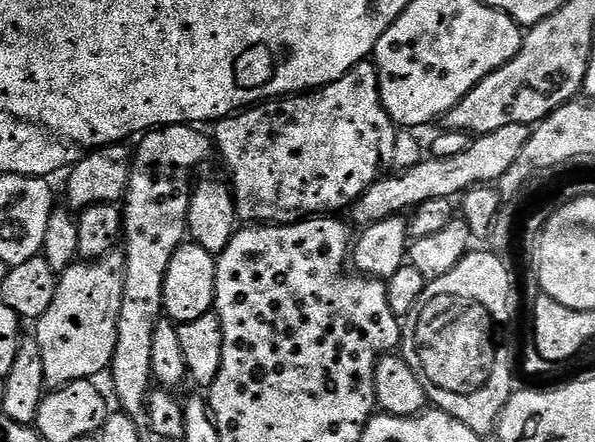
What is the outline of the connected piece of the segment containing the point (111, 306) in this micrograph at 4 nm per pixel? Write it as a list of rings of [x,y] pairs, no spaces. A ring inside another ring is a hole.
[[[111,248],[101,258],[78,260],[60,271],[51,308],[36,319],[35,337],[43,356],[46,387],[56,388],[84,378],[96,379],[110,369],[117,343],[117,317],[123,296],[125,252]]]

